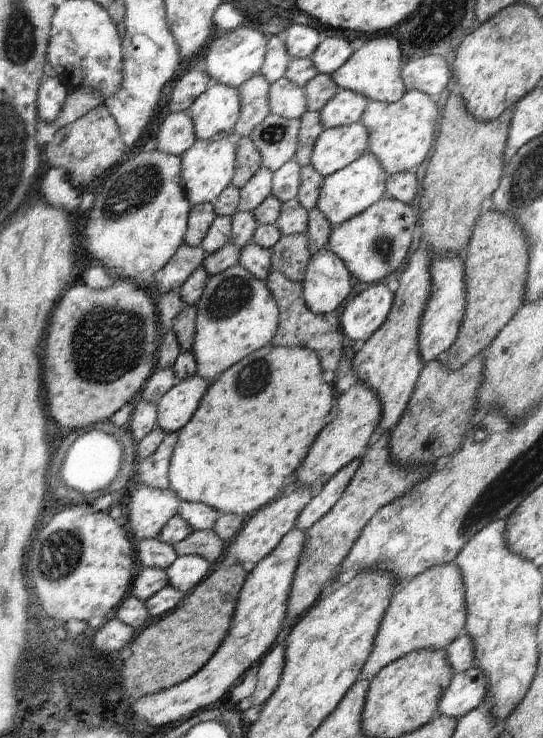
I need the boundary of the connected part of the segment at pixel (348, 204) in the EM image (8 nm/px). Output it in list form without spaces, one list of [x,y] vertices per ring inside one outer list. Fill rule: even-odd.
[[[368,152],[348,166],[324,177],[320,187],[317,207],[334,227],[358,216],[362,211],[386,196],[386,180],[388,172],[382,168],[380,160]]]

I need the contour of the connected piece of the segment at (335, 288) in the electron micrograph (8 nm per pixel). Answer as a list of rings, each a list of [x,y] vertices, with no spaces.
[[[328,247],[311,255],[303,284],[306,306],[317,315],[334,313],[356,283],[344,260]]]

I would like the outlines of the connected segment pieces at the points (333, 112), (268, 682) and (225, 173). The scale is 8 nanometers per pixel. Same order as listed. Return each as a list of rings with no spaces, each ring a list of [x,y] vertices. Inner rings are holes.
[[[342,89],[319,110],[323,130],[359,123],[368,102],[364,94]]]
[[[282,642],[262,658],[260,670],[257,674],[258,684],[256,684],[256,690],[251,696],[238,704],[240,712],[244,712],[253,706],[260,706],[261,703],[268,701],[270,696],[274,694],[284,671],[285,655],[286,644]]]
[[[232,134],[212,141],[196,139],[194,144],[180,156],[180,176],[187,199],[192,206],[202,203],[214,204],[218,195],[231,184],[236,170],[235,138]]]

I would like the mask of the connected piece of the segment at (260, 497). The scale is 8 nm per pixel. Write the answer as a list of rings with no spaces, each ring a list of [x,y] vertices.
[[[272,344],[264,345],[260,350],[245,356],[240,362],[225,370],[218,376],[218,380],[207,388],[192,418],[177,432],[177,441],[174,445],[168,471],[170,489],[176,492],[182,498],[182,501],[203,503],[222,513],[233,513],[244,517],[252,516],[260,508],[267,506],[275,499],[279,499],[284,480],[296,472],[299,464],[307,455],[310,445],[324,428],[324,425],[329,423],[332,416],[332,400],[336,400],[336,388],[333,383],[327,383],[322,380],[323,372],[317,352],[312,349],[277,347]]]

